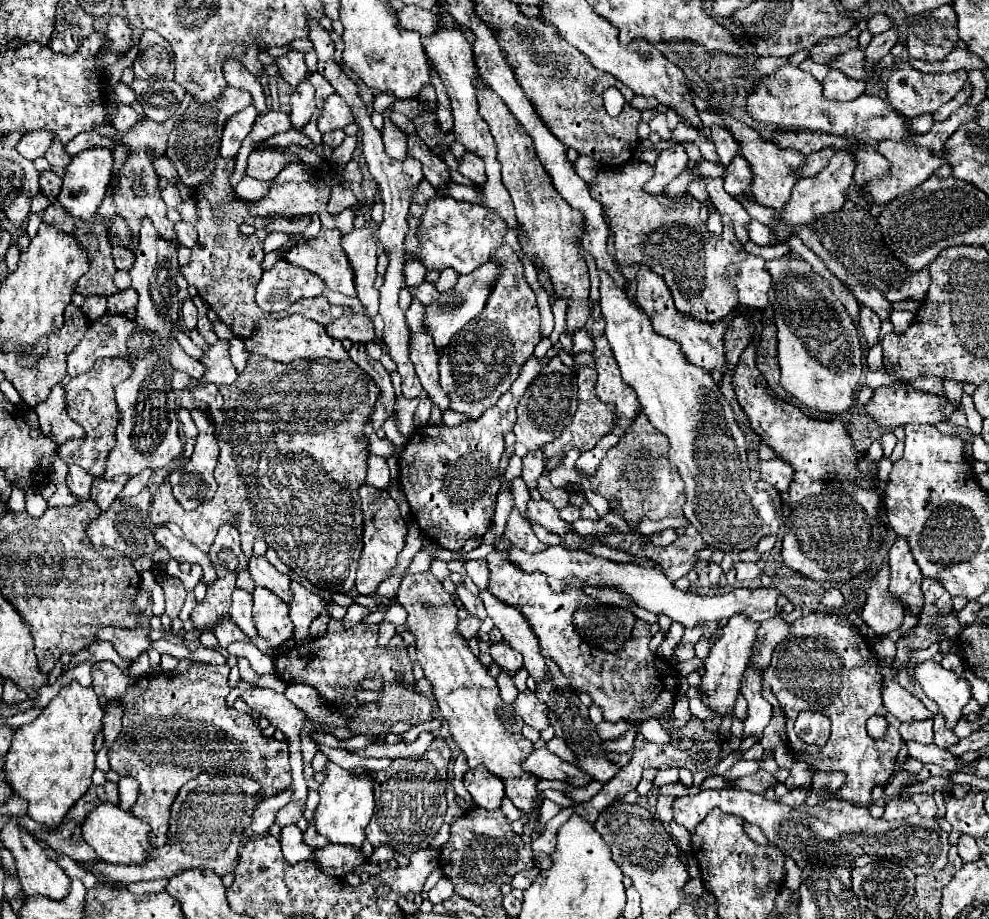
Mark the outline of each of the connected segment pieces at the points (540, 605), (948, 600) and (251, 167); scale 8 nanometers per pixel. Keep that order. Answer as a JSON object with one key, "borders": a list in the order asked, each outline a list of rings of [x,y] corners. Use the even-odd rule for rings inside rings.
{"borders":[[[[492,550],[486,556],[488,566],[490,566],[488,592],[492,592],[502,602],[512,604],[524,612],[524,616],[530,620],[530,626],[534,628],[534,632],[540,640],[540,648],[542,648],[544,656],[552,658],[560,666],[562,674],[570,680],[570,686],[576,686],[576,690],[586,690],[590,694],[592,702],[602,708],[606,722],[626,720],[630,724],[640,726],[642,722],[656,718],[656,720],[660,720],[660,724],[666,728],[666,732],[670,736],[670,740],[666,744],[654,744],[654,742],[648,742],[638,732],[638,738],[636,738],[636,744],[632,750],[632,760],[628,766],[620,768],[620,772],[612,780],[604,782],[602,790],[590,802],[578,804],[574,808],[564,808],[552,820],[548,820],[542,834],[536,840],[532,840],[532,848],[540,850],[544,854],[550,854],[556,844],[556,830],[572,816],[572,812],[578,812],[580,816],[588,818],[588,822],[594,824],[602,808],[610,806],[614,800],[624,798],[630,790],[634,790],[638,786],[640,770],[668,766],[668,754],[694,754],[702,748],[710,750],[710,762],[716,764],[720,760],[724,740],[720,738],[718,732],[708,732],[704,726],[700,726],[704,722],[696,716],[692,716],[686,726],[674,726],[672,712],[674,712],[674,700],[678,694],[678,670],[674,670],[674,666],[670,662],[666,662],[660,656],[656,656],[654,652],[650,652],[648,644],[652,640],[652,634],[650,634],[648,622],[636,620],[630,640],[626,640],[626,644],[618,652],[606,652],[600,648],[592,648],[580,636],[578,628],[574,626],[576,610],[586,610],[588,600],[592,600],[592,598],[586,596],[582,590],[570,590],[570,592],[556,594],[556,592],[552,592],[550,584],[546,582],[546,578],[540,572],[524,572],[508,556],[510,556],[510,552],[506,552],[506,550]],[[684,738],[696,738],[694,746],[688,750],[682,750],[680,742]]],[[[924,578],[922,580],[924,608],[920,612],[920,622],[916,626],[916,636],[920,640],[920,648],[928,648],[932,642],[940,642],[942,638],[954,640],[960,632],[958,620],[952,612],[952,596],[942,588],[938,580]]],[[[254,150],[248,156],[246,174],[256,180],[272,180],[284,166],[302,162],[296,154],[280,150]]]]}

